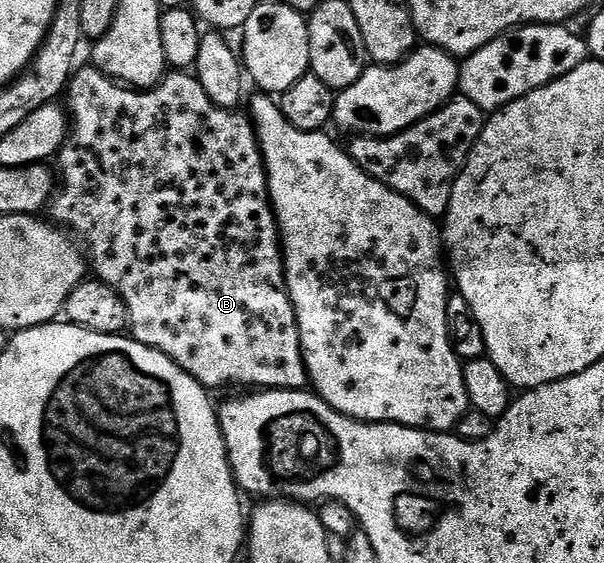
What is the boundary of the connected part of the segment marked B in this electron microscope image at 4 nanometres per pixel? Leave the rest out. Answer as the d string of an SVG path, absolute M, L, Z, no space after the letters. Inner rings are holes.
M94 64L86 65L80 65L71 75L71 84L65 94L65 98L71 101L69 110L73 115L73 123L69 128L69 137L63 143L63 149L57 155L61 185L50 203L50 217L60 227L70 227L76 235L79 233L81 237L88 238L86 249L93 263L94 277L112 286L125 300L129 330L135 341L172 358L186 374L193 375L200 386L211 392L218 386L304 389L309 382L309 363L303 352L299 315L295 312L291 293L287 290L287 268L285 250L281 245L281 227L267 189L269 171L265 165L265 155L254 121L246 113L218 106L194 73L171 72L151 89L139 90L120 84Z

